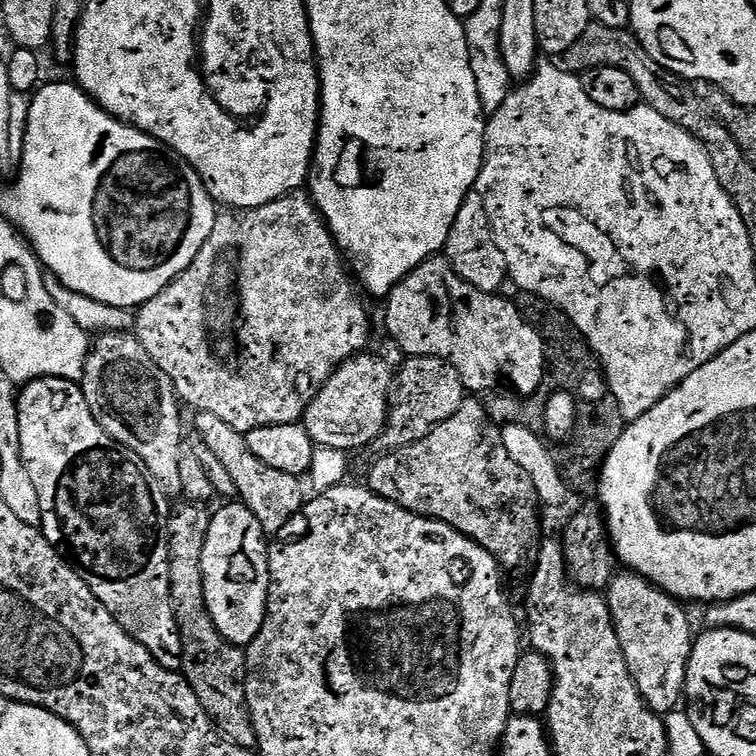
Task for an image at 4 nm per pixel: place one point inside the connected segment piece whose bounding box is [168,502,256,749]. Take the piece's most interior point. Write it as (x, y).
(216, 669)

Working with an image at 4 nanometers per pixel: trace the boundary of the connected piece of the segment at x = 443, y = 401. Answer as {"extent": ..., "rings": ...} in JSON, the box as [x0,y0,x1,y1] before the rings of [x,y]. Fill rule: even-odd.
{"extent":[378,356,466,450],"rings":[[[410,356],[404,361],[401,368],[395,369],[392,378],[392,388],[388,391],[388,422],[384,426],[383,432],[380,433],[378,441],[379,447],[384,447],[384,450],[399,450],[402,448],[409,448],[414,442],[418,442],[422,438],[426,438],[426,434],[430,434],[430,430],[434,430],[434,426],[438,426],[446,418],[450,418],[450,414],[458,414],[458,410],[464,405],[466,399],[466,389],[462,378],[458,374],[458,370],[454,370],[454,366],[450,366],[445,360],[439,360],[436,356]]]}

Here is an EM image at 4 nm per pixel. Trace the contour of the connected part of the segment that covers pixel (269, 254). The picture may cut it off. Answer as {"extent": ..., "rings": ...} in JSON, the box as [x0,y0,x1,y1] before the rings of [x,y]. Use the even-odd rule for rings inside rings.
{"extent":[134,191,372,433],"rings":[[[307,191],[287,192],[282,198],[257,208],[229,208],[221,211],[214,222],[214,230],[210,230],[210,238],[198,250],[198,258],[190,262],[187,270],[179,276],[166,290],[162,290],[150,302],[140,305],[135,313],[136,326],[134,335],[141,346],[158,362],[158,367],[170,378],[176,388],[176,395],[185,405],[188,404],[196,412],[215,414],[222,418],[226,426],[247,433],[262,426],[278,426],[279,424],[295,424],[303,421],[308,404],[318,394],[318,390],[332,376],[332,371],[349,360],[351,356],[359,356],[368,344],[368,335],[372,332],[372,324],[368,321],[368,308],[360,297],[361,289],[357,281],[346,271],[346,260],[342,255],[332,231],[324,223],[316,204]]]}

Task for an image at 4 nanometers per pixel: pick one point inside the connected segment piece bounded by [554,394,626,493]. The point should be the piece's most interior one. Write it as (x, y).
(598, 426)

